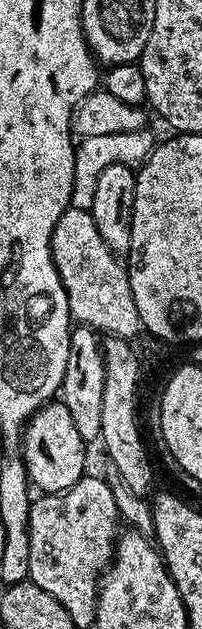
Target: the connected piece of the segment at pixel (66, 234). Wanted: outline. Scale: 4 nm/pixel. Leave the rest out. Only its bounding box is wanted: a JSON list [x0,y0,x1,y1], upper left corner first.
[51,208,140,340]

